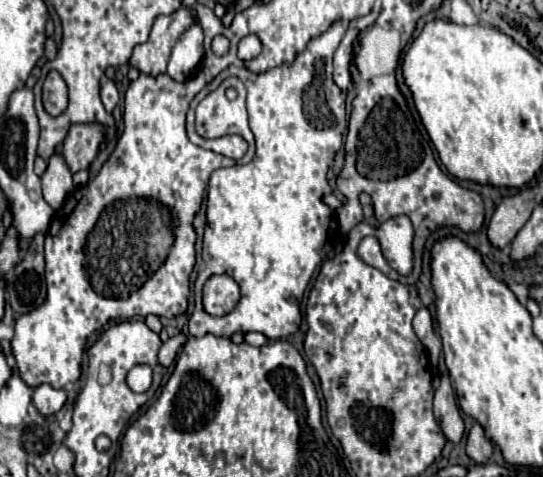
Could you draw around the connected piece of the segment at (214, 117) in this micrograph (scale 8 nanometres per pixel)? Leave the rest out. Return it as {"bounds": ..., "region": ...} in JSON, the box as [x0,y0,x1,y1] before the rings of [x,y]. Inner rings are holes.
{"bounds":[196,77,255,164],"region":[[[228,77],[228,79],[224,79],[224,81],[218,85],[218,89],[214,89],[212,93],[208,93],[208,95],[198,103],[198,107],[196,107],[196,131],[198,131],[198,135],[208,137],[208,139],[214,139],[214,137],[224,137],[224,135],[234,135],[234,133],[236,133],[236,135],[242,135],[242,137],[246,139],[248,150],[244,157],[238,161],[239,164],[248,163],[248,161],[251,161],[255,155],[255,139],[249,127],[248,120],[246,89],[244,89],[242,81],[236,79],[236,77]],[[226,87],[236,87],[238,97],[236,97],[234,101],[228,101],[228,99],[226,99],[226,95],[224,95]]]}

